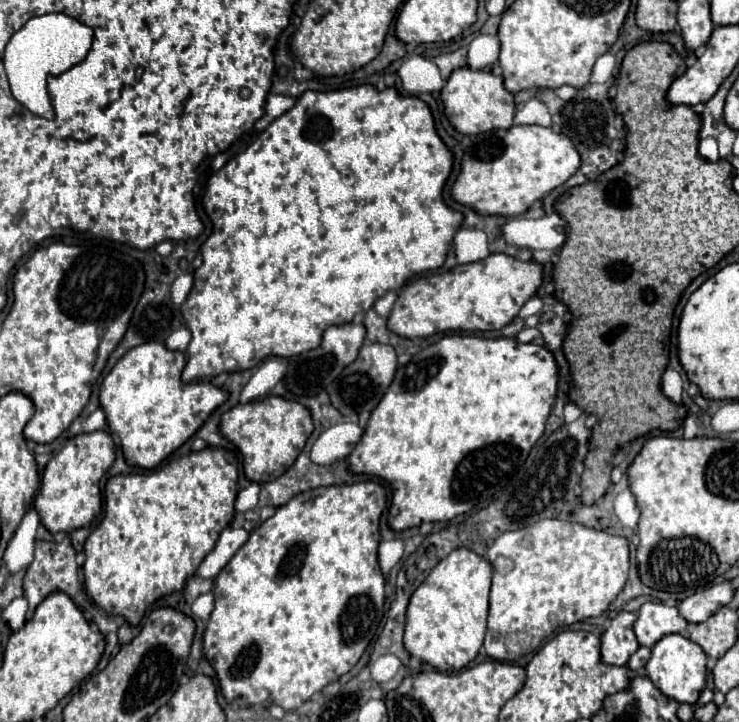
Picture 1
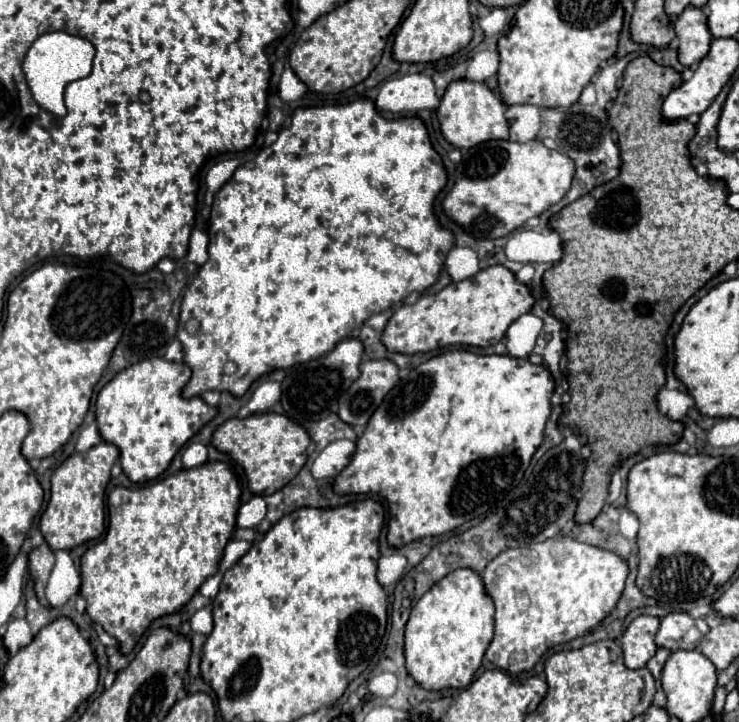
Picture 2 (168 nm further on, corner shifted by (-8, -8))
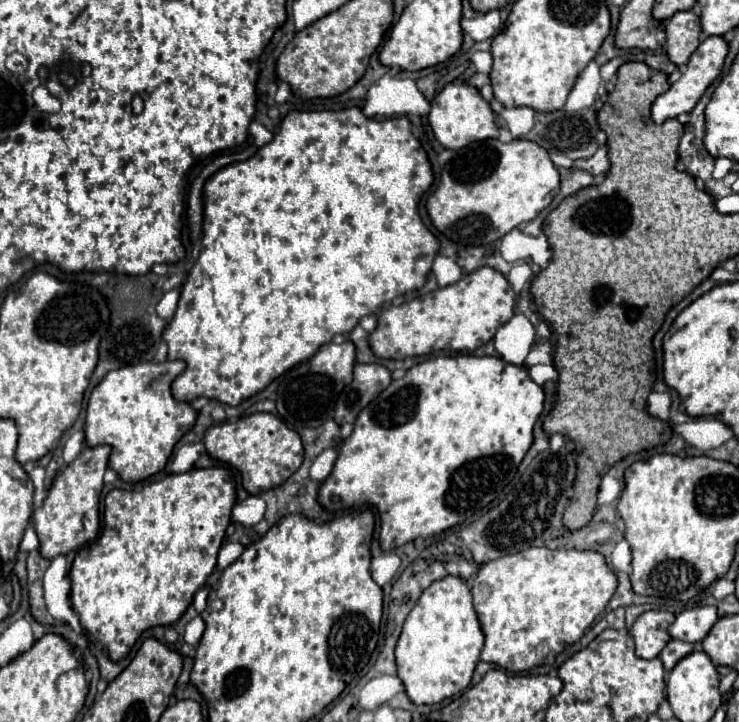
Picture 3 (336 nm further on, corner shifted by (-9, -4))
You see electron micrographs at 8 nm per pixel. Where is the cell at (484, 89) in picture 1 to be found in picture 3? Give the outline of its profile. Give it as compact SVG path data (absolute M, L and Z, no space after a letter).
M450 83L434 97L432 111L428 113L428 123L430 123L432 133L438 139L438 143L450 151L458 151L460 147L466 147L468 143L474 143L474 141L498 137L498 125L496 125L494 111L480 97L478 89L472 85L466 85L466 83L464 85Z

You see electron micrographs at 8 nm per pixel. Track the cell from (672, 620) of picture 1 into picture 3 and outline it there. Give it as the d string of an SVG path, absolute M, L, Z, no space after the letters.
M714 605L694 607L694 609L686 609L680 615L676 615L676 621L668 627L668 631L674 639L696 645L708 635L708 631L712 629L716 621L718 621L718 613Z

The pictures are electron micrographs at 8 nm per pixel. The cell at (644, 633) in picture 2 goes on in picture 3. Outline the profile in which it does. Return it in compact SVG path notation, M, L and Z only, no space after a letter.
M646 611L638 617L632 627L632 637L636 641L636 655L642 659L654 659L672 639L668 635L668 623L672 623L674 613L670 611Z

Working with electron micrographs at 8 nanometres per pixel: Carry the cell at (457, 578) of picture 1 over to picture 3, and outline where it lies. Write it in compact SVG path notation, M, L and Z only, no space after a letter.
M444 577L434 581L408 613L398 645L398 677L414 705L434 705L462 693L472 679L484 645L484 633L472 607L472 593L464 579Z

